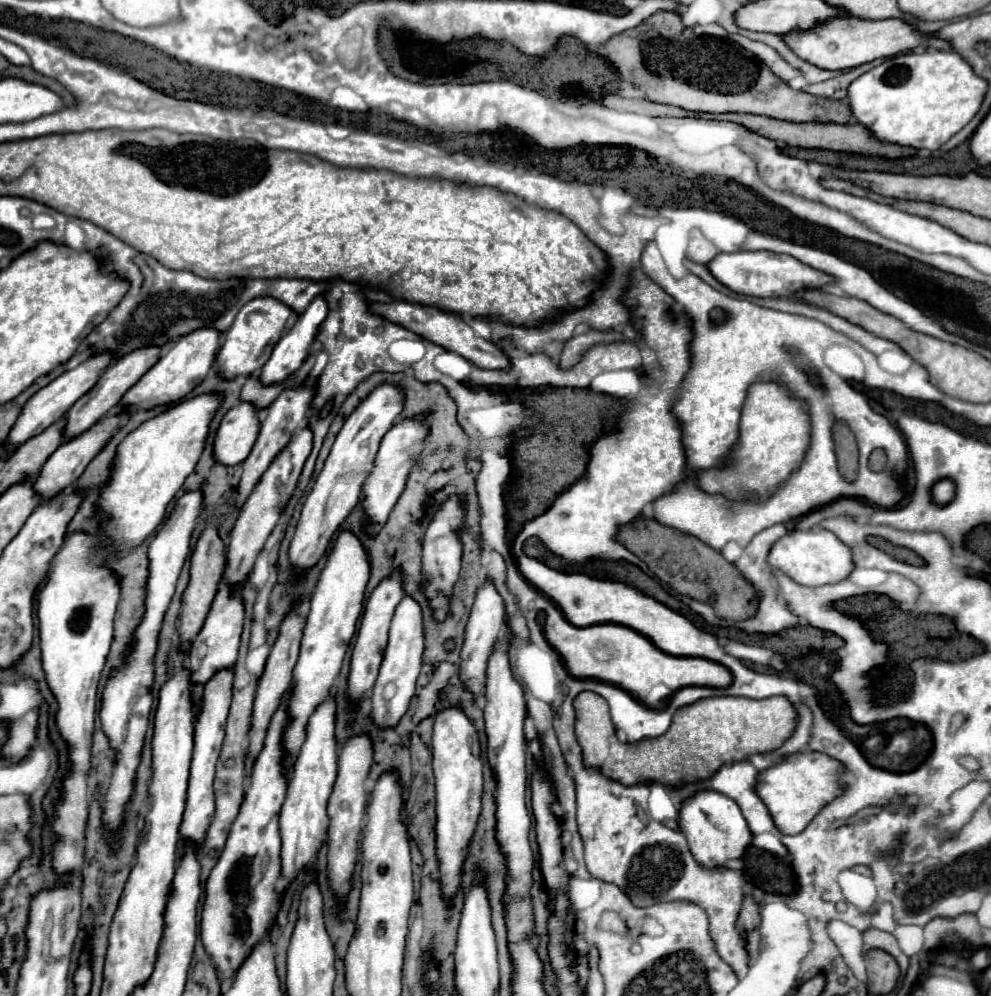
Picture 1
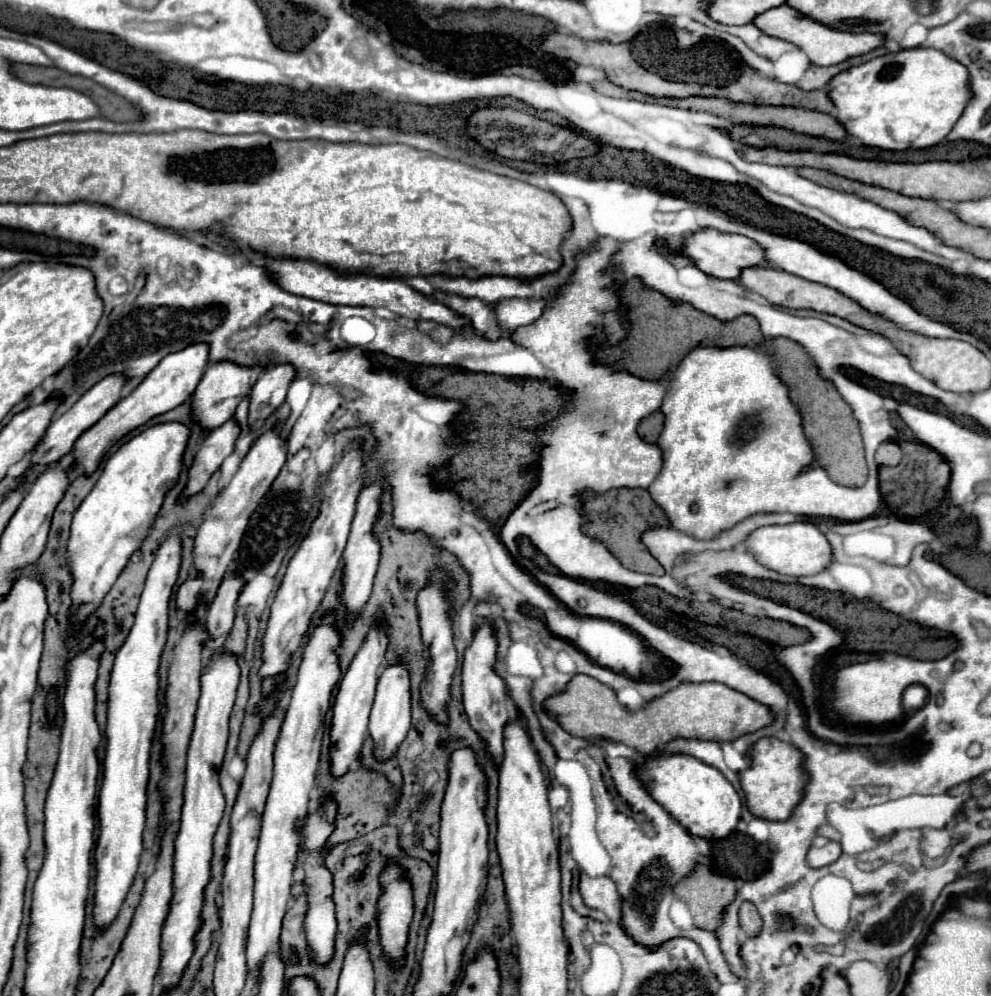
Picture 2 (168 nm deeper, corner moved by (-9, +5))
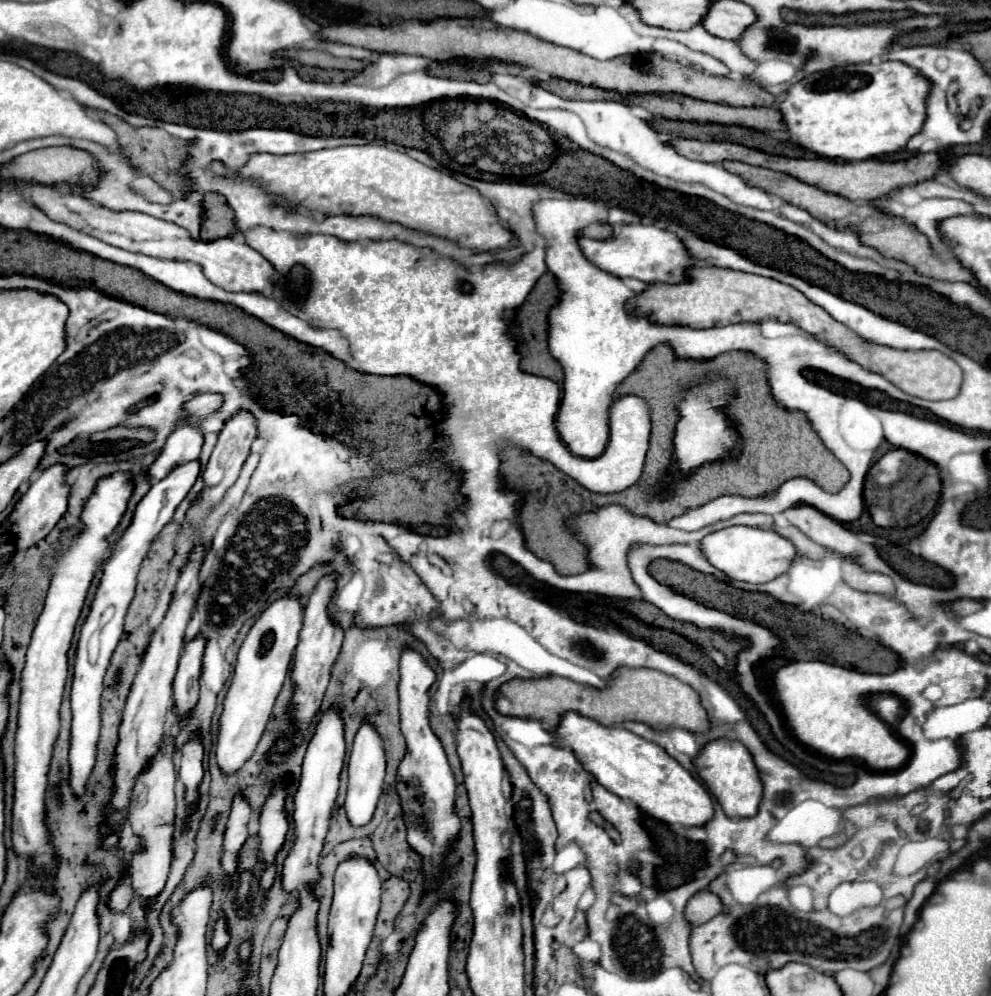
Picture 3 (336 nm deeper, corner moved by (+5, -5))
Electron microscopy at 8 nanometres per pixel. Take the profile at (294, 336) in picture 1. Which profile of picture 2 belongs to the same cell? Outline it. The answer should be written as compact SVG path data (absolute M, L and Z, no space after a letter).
M288 362L268 366L250 392L250 424L268 418L286 398L296 376L296 368Z

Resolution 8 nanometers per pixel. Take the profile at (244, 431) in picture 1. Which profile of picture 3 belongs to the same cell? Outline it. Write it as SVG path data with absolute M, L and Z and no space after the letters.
M194 460L194 462L182 464L180 468L174 468L164 480L152 484L150 490L136 504L130 526L118 538L118 542L112 548L110 558L102 566L102 578L98 582L98 588L96 588L94 600L90 604L88 616L80 628L72 688L70 688L72 728L70 728L68 762L70 762L70 788L72 788L74 796L78 796L78 798L82 798L86 794L88 778L90 778L92 768L96 764L96 748L98 748L98 738L100 738L102 680L104 680L106 668L110 664L112 652L114 652L114 648L116 648L116 644L124 632L124 616L126 616L126 610L134 598L136 576L138 576L140 564L142 564L144 556L148 554L152 540L172 520L176 506L188 496L188 492L192 490L198 476L200 476L200 464L198 464L198 460Z

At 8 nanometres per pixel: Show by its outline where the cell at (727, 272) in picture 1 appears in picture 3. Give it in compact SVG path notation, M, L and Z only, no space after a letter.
M654 223L622 224L614 228L612 236L606 240L580 236L578 246L582 254L600 270L616 278L638 278L642 282L682 282L684 272L696 264L676 234L658 228Z

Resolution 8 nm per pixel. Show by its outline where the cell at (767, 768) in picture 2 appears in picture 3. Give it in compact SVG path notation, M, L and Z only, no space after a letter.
M728 738L706 742L692 758L692 764L696 774L704 780L704 784L714 794L726 816L744 818L756 812L756 804L760 804L760 778L756 776L756 766L752 764L752 756L744 748L744 744Z

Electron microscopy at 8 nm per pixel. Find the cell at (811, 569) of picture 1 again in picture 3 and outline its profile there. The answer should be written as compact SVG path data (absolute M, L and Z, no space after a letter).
M730 526L724 530L716 530L712 534L706 534L700 540L702 556L720 572L724 572L732 580L742 582L770 582L776 576L784 574L792 560L796 558L796 550L790 540L778 536L772 530L764 528L752 528L752 526Z

